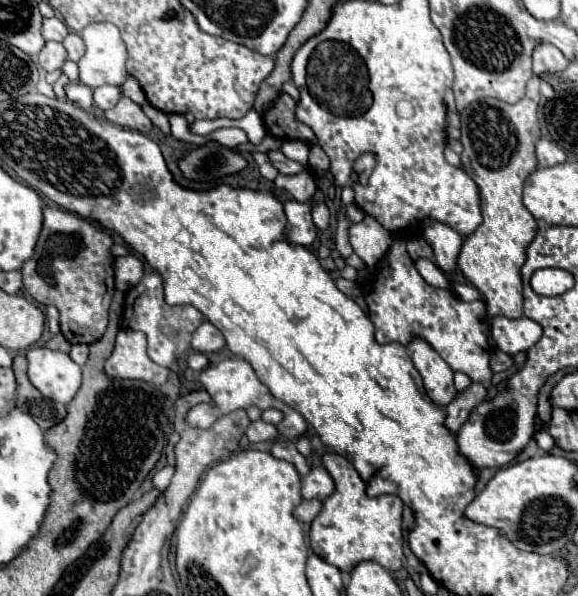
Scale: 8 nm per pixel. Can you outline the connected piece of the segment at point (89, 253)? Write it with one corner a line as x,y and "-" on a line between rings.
44,208
44,228
34,256
24,262
26,292
40,304
52,304
60,312
60,330
70,344
98,342
108,326
108,308
114,294
114,238
94,222
62,208

